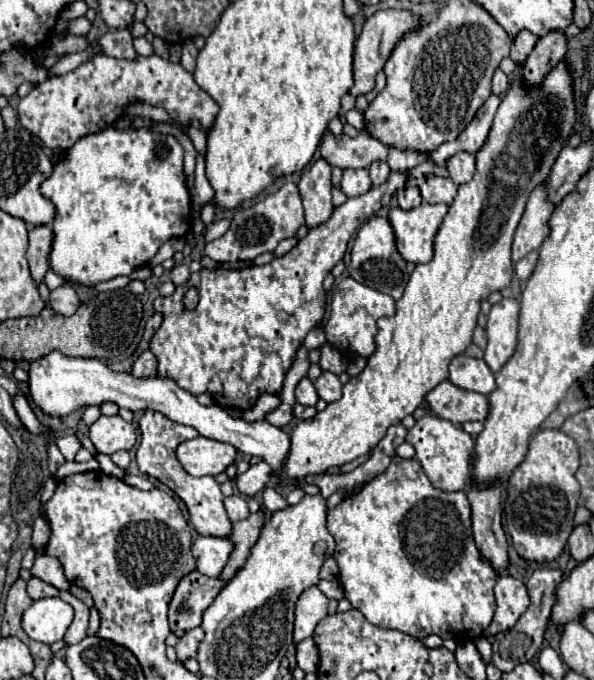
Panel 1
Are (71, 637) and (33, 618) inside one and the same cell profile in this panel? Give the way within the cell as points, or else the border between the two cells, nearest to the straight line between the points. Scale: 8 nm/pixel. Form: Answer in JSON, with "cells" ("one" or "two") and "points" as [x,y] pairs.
{"cells":"two","points":[[60,597],[74,608],[73,622],[67,628],[63,639]]}

